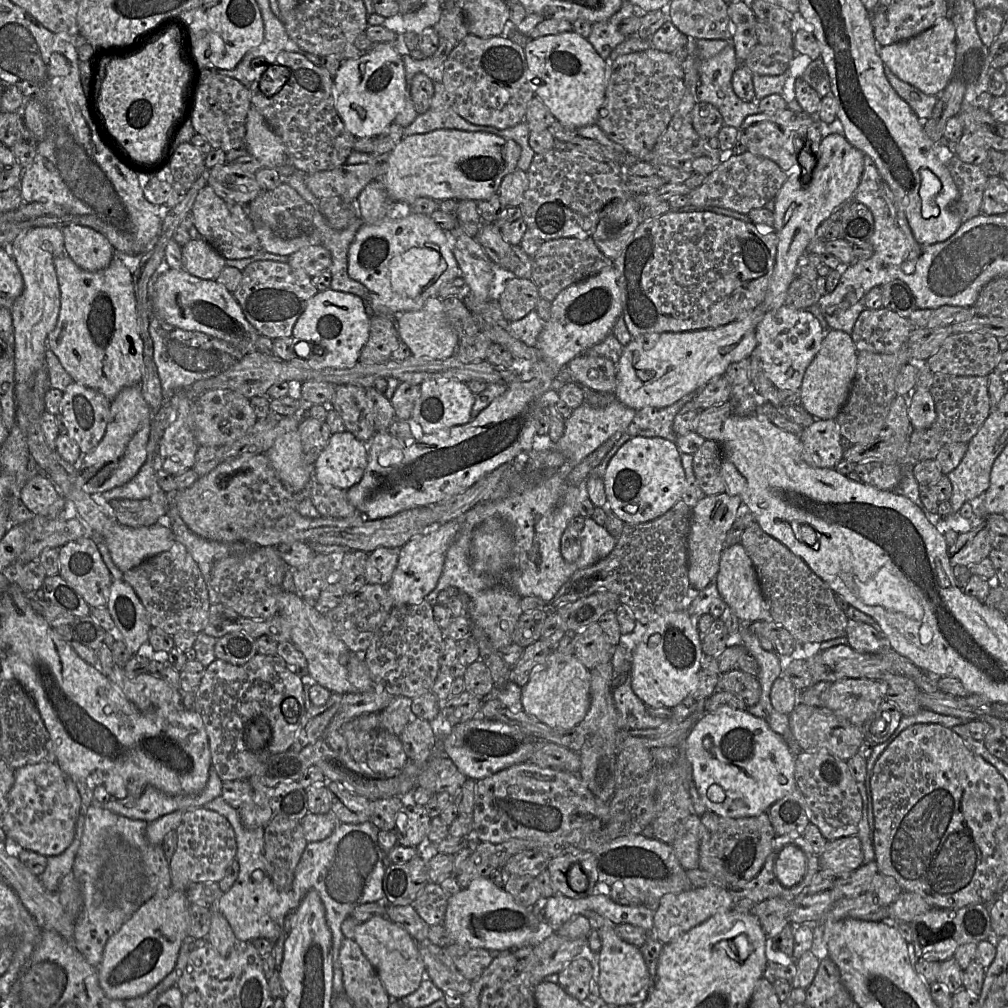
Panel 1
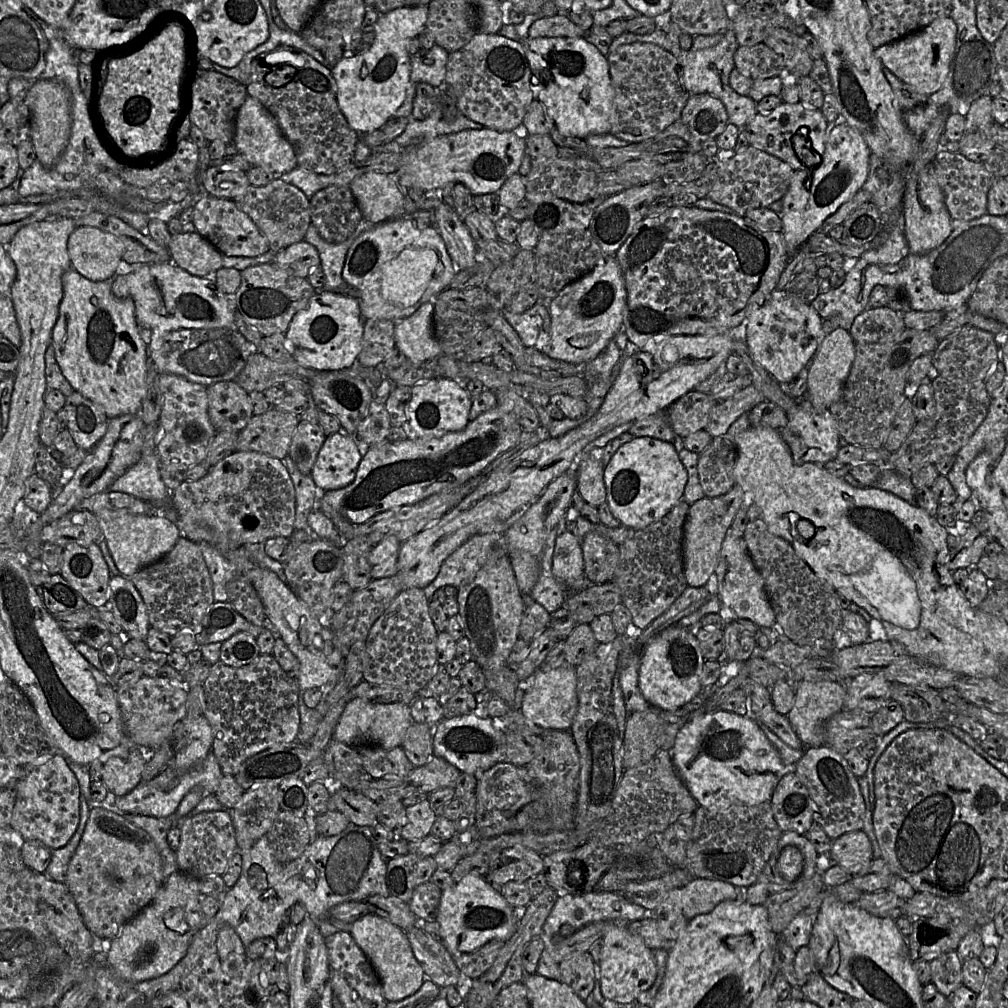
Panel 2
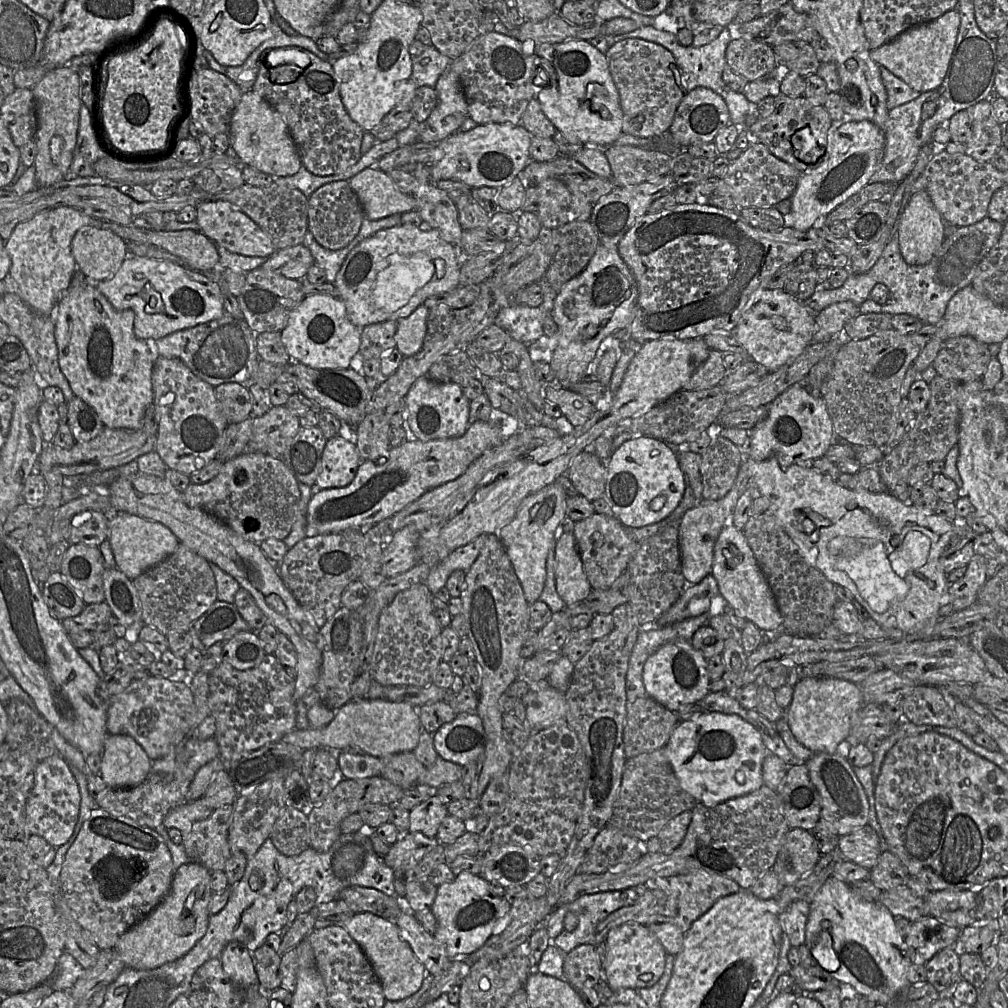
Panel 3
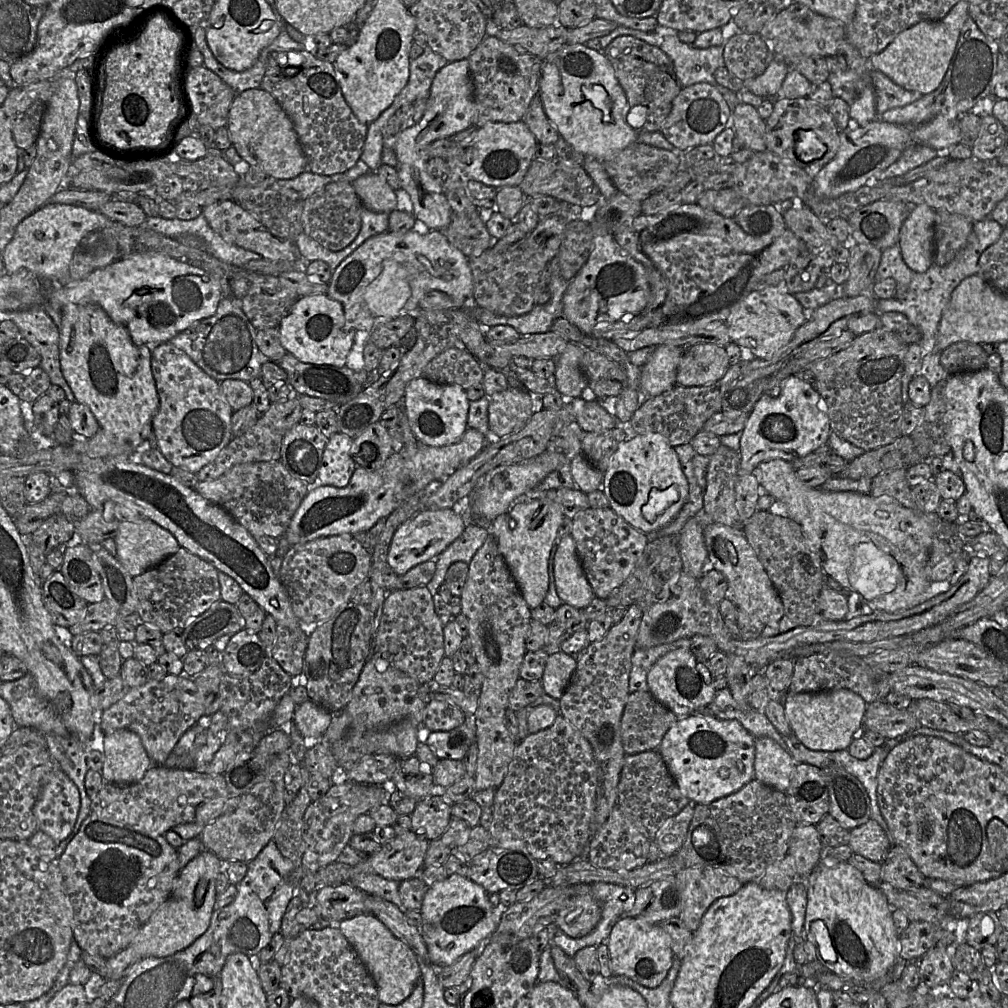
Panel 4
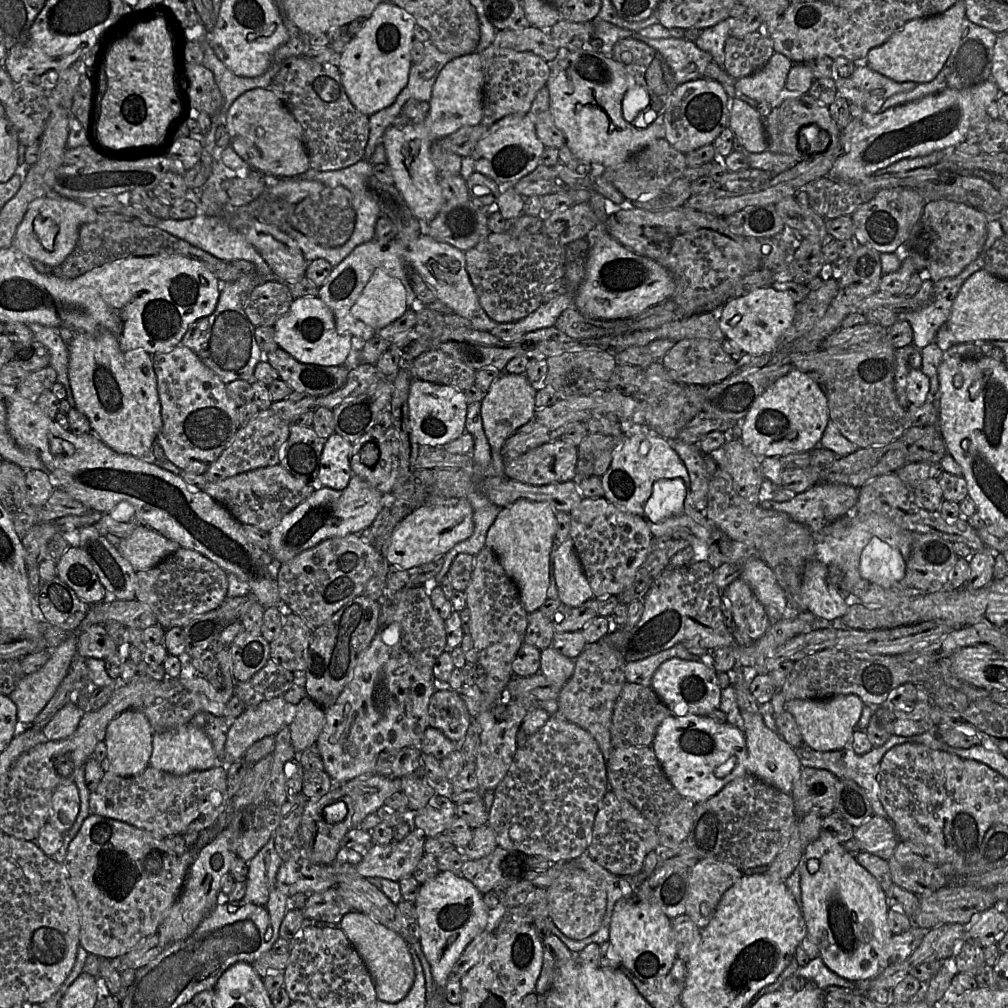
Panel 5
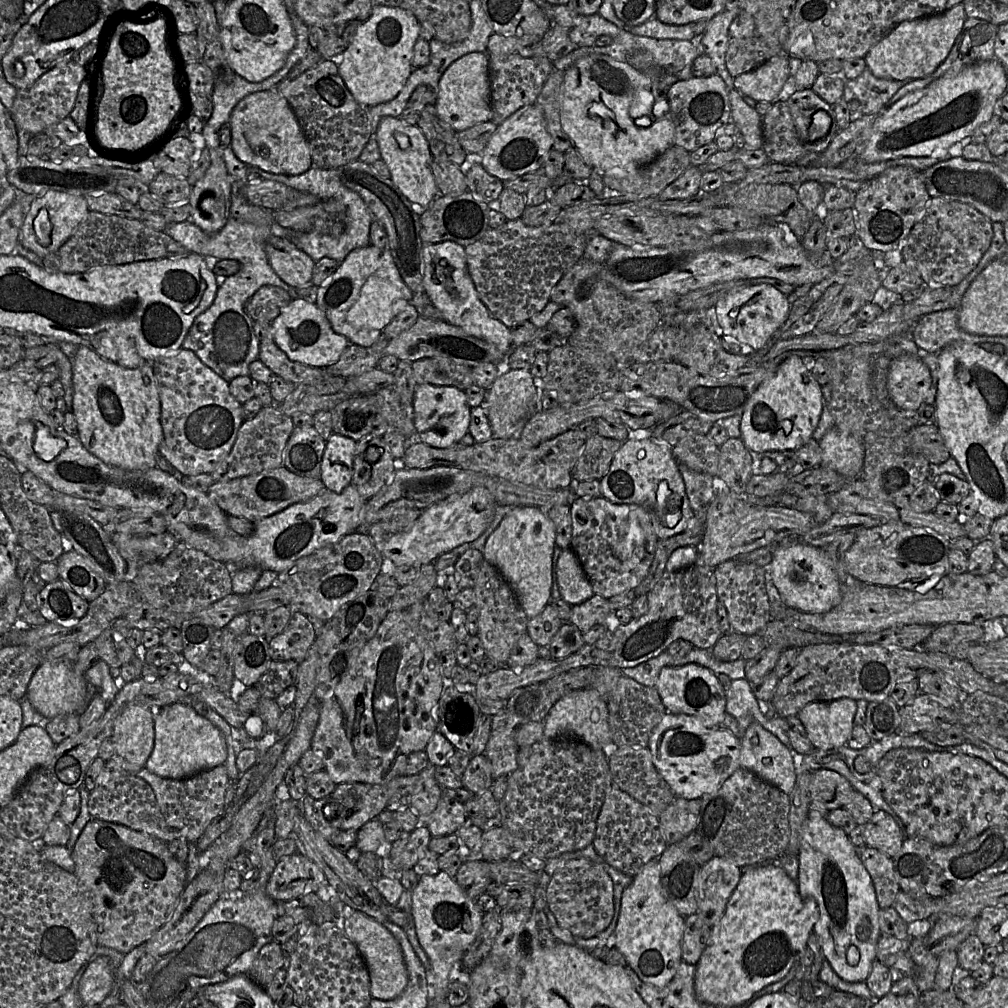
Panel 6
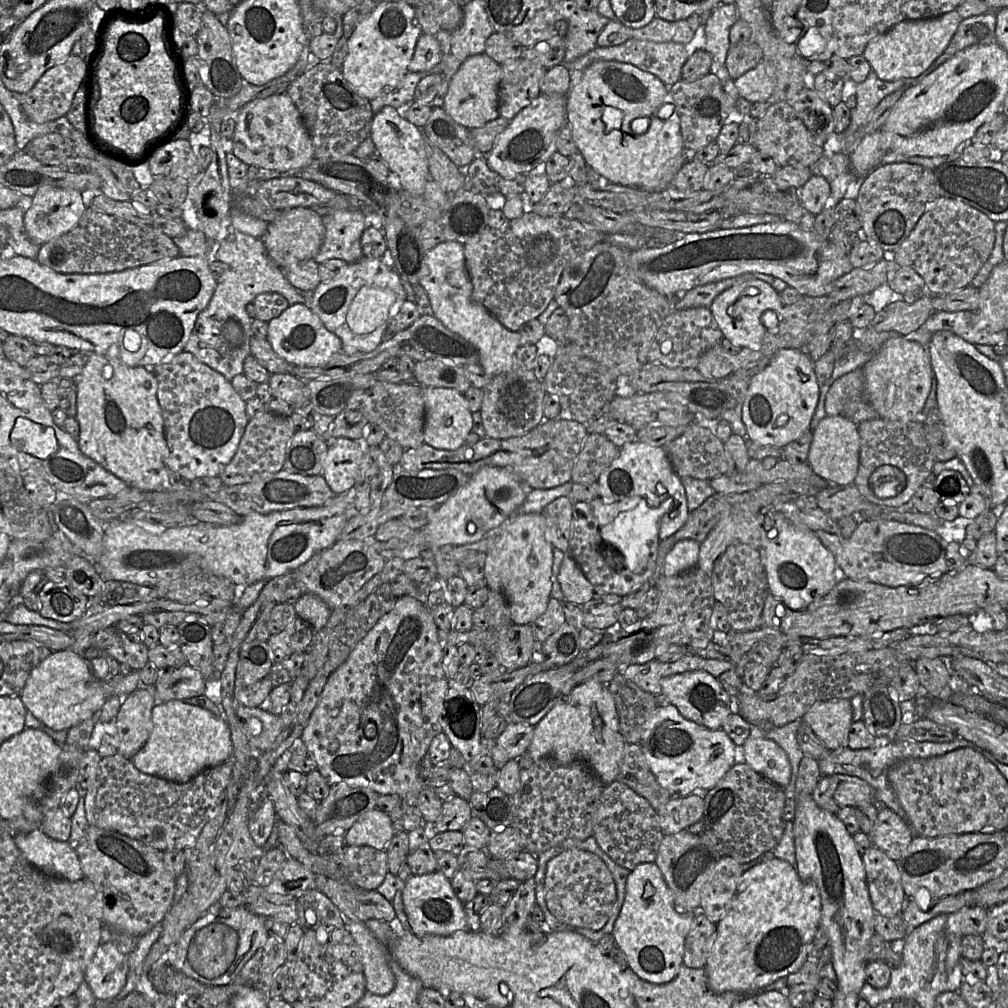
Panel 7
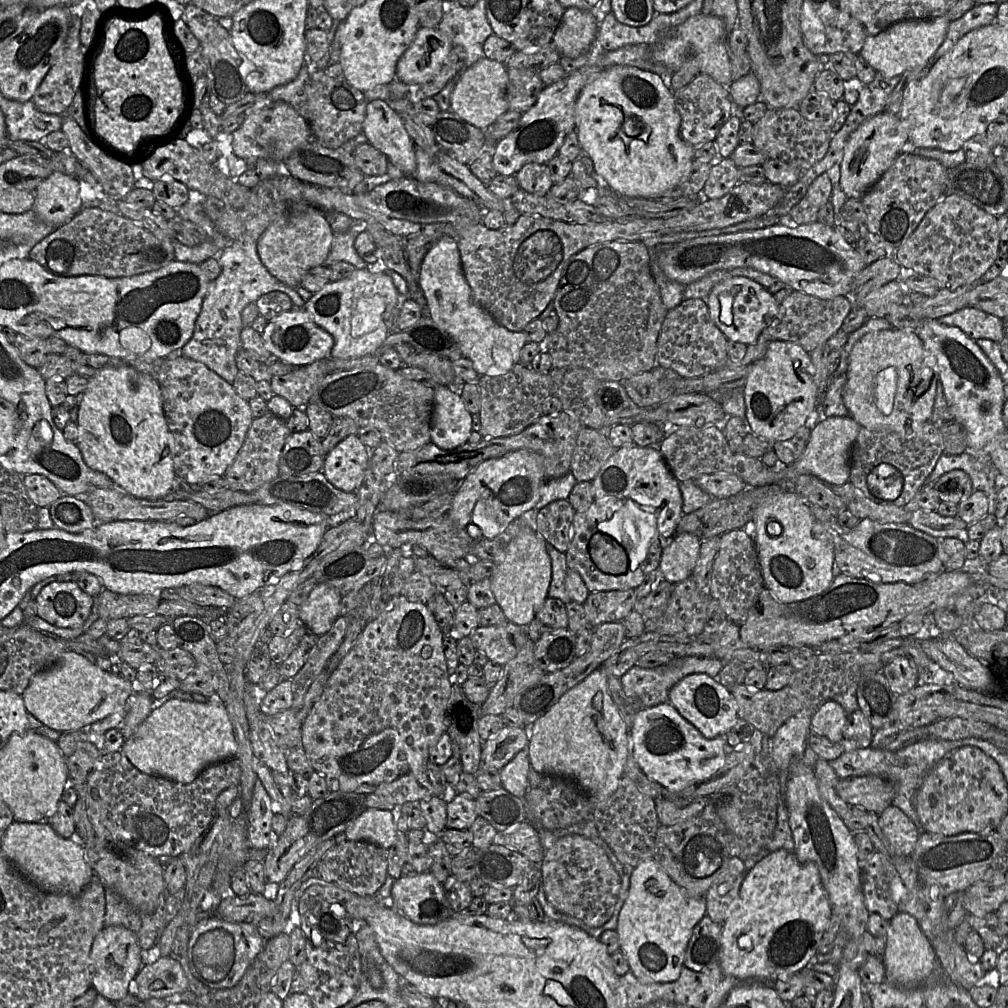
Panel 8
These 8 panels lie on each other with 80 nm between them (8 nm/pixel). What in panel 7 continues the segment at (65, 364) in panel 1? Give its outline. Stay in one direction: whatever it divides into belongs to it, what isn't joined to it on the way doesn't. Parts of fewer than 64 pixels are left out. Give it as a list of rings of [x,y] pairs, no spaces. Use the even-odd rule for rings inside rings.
[[[96,353],[88,355],[88,361],[80,375],[74,378],[77,387],[77,415],[80,434],[77,439],[81,452],[130,487],[141,491],[157,491],[166,487],[166,458],[168,445],[164,420],[157,389],[158,382],[152,368],[129,367],[119,359],[107,359]]]

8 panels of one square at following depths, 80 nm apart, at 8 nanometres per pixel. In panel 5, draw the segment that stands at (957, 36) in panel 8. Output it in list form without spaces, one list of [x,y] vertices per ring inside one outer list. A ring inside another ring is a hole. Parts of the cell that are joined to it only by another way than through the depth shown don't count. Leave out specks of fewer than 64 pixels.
[[[966,18],[962,25],[960,38],[954,45],[945,65],[938,75],[930,82],[917,84],[914,89],[908,92],[901,92],[892,95],[883,104],[881,112],[894,106],[919,100],[927,95],[940,93],[949,88],[965,89],[990,80],[996,39],[996,33],[975,24]]]

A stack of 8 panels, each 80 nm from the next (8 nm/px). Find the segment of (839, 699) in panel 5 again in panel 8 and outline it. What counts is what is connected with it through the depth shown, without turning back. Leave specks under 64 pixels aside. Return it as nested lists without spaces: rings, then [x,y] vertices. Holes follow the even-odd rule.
[[[834,700],[822,703],[811,718],[811,731],[834,743],[842,742],[847,712]]]

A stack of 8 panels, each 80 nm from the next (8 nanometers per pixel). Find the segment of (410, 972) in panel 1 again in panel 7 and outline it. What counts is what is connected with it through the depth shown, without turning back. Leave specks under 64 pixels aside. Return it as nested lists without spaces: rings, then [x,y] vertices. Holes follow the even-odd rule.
[[[347,921],[349,931],[360,949],[366,990],[376,995],[386,995],[395,986],[395,977],[389,967],[390,953],[365,926],[359,921]]]

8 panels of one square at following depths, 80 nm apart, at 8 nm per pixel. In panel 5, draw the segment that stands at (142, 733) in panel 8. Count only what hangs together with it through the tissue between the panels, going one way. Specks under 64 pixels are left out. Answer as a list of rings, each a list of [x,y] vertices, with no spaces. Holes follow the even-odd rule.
[[[191,723],[177,729],[154,733],[152,739],[152,753],[149,766],[171,773],[173,775],[186,775],[193,771],[204,771],[219,765],[212,743],[200,728]]]

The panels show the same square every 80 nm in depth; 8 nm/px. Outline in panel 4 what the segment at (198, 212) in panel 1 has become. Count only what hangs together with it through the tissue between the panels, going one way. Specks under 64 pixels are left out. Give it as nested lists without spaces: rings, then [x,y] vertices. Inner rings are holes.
[[[233,200],[214,203],[202,208],[202,215],[210,227],[225,241],[250,250],[271,261],[298,260],[295,243],[274,236],[255,216]]]

